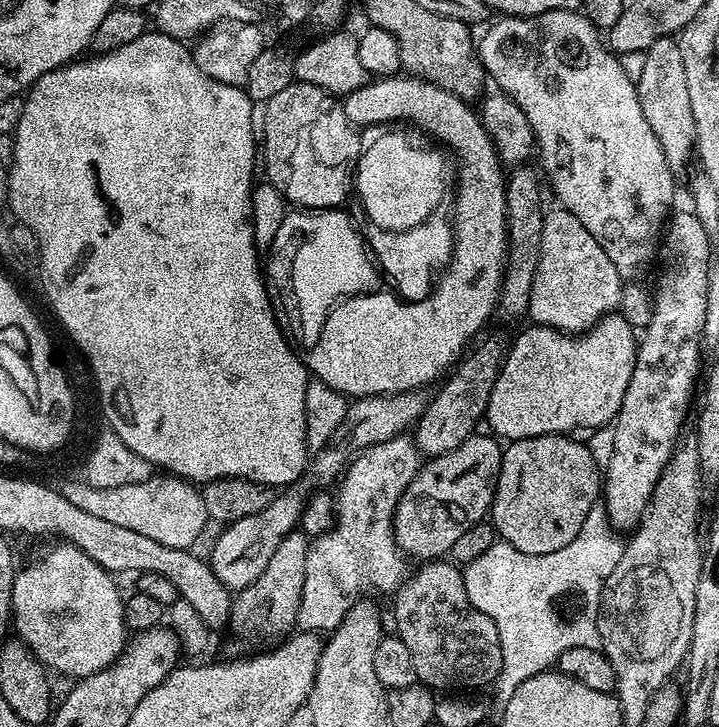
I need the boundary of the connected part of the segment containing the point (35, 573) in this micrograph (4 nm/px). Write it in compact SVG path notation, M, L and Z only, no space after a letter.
M56 542L53 548L46 549L17 571L12 587L11 623L15 635L53 673L83 678L109 668L120 657L130 636L130 629L124 622L125 597L120 596L120 588L112 580L115 580L113 573L98 566L98 562L81 548L67 542Z

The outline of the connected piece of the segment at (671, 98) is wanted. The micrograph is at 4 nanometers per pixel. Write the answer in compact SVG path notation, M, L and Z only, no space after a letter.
M660 39L643 52L645 61L642 65L641 76L636 79L638 102L642 106L642 114L654 130L654 138L662 146L662 154L666 154L668 167L679 170L688 159L693 159L696 147L696 127L694 126L694 110L690 110L690 90L686 86L686 70L682 66L682 50L675 39Z

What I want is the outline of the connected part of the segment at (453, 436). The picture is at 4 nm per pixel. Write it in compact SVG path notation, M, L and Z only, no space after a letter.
M492 336L480 346L475 345L441 383L442 388L425 405L423 415L417 420L414 439L421 453L427 457L441 456L460 446L477 431L477 424L487 413L490 390L493 389L500 366L507 356L509 341L502 336Z

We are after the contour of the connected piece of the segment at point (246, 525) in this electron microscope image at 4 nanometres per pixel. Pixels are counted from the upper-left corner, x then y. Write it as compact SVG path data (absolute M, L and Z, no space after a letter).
M292 486L281 491L284 492L281 496L280 493L273 495L266 510L258 510L258 514L250 514L250 518L242 518L227 525L221 531L224 533L213 542L210 563L216 577L228 589L239 590L250 586L250 582L254 582L254 578L258 578L258 574L266 570L274 550L278 550L278 542L282 542L286 534L297 531L306 503L305 493L300 493L298 489L299 487Z

